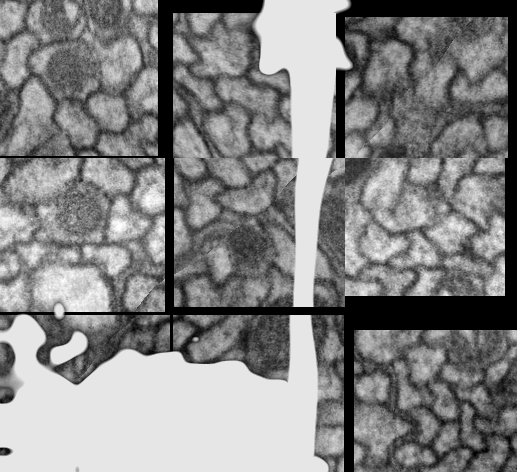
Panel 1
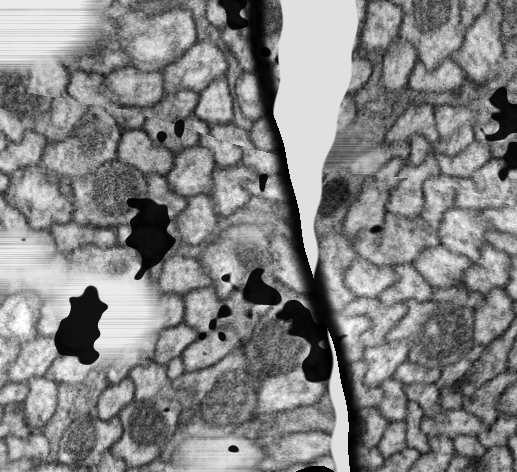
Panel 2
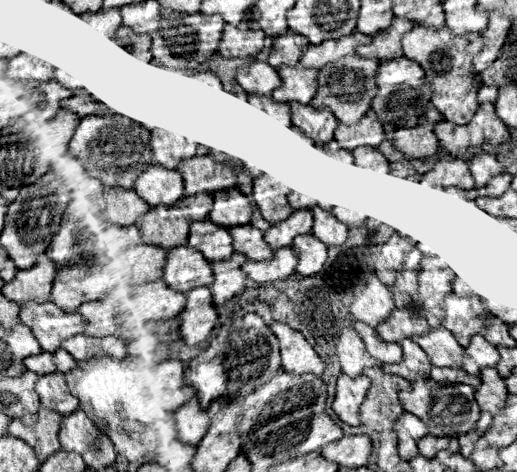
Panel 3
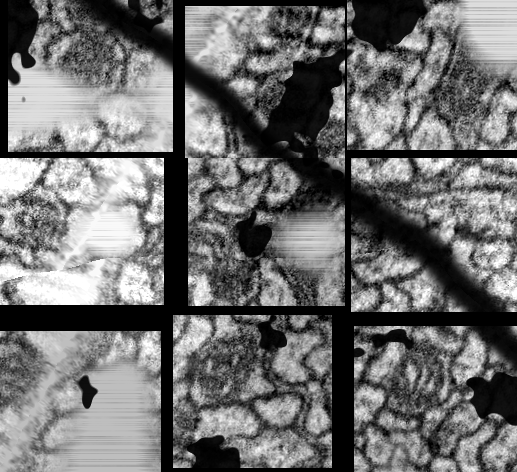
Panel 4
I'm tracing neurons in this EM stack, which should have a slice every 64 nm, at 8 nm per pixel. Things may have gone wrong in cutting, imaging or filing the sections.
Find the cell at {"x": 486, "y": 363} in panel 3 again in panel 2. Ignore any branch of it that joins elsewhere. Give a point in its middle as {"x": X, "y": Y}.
{"x": 492, "y": 271}

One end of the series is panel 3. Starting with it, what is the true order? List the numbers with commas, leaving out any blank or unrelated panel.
3, 4, 1, 2

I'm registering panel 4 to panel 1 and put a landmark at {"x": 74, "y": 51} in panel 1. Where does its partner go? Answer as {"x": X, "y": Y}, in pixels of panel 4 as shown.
{"x": 98, "y": 45}

